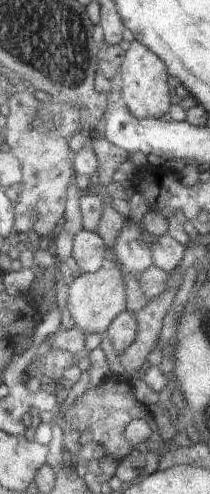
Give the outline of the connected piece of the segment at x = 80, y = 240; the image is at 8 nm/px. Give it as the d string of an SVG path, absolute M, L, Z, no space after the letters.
M83 229L74 242L74 260L82 272L95 273L108 266L107 242L98 233Z

